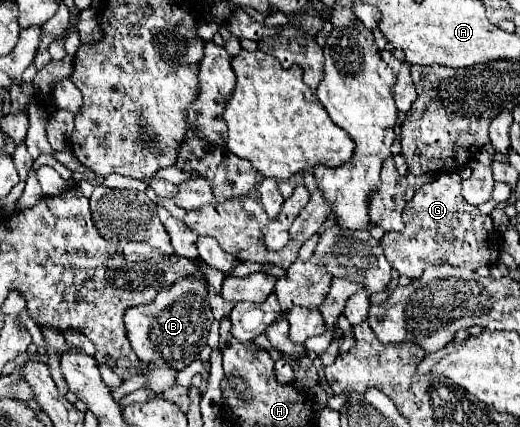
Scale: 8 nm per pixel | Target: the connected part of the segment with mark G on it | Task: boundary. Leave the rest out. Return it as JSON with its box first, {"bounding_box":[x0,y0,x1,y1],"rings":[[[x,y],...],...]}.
{"bounding_box":[381,172,501,280],"rings":[[[441,172],[435,182],[423,184],[421,188],[415,190],[415,196],[411,202],[407,202],[403,210],[403,222],[405,230],[403,232],[387,232],[381,240],[385,258],[389,264],[401,274],[411,280],[419,278],[423,272],[423,264],[451,264],[451,266],[465,266],[469,270],[477,270],[479,266],[491,266],[499,260],[501,254],[501,234],[495,230],[493,220],[489,214],[479,212],[479,208],[471,206],[465,202],[461,194],[461,176],[457,172]]]}

